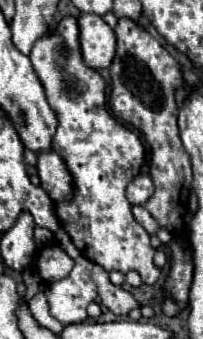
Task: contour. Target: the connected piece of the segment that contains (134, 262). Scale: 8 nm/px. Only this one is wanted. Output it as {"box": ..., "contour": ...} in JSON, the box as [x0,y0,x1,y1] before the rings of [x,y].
{"box":[30,17,162,285],"contour":[[[74,17],[60,19],[58,33],[62,33],[62,37],[40,37],[30,53],[34,71],[46,89],[46,99],[60,121],[52,149],[66,161],[76,187],[72,201],[56,203],[56,217],[74,245],[90,261],[102,265],[106,271],[114,269],[126,273],[134,269],[144,283],[152,285],[162,275],[162,269],[154,265],[150,235],[134,221],[130,203],[124,195],[126,185],[140,173],[144,163],[142,141],[108,113],[104,79],[82,61]]]}

